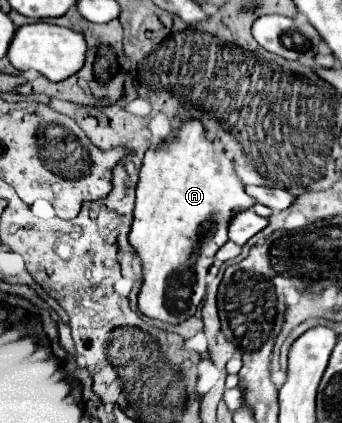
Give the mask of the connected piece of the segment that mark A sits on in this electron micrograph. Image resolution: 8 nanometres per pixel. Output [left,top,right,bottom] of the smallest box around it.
[130,118,256,324]

